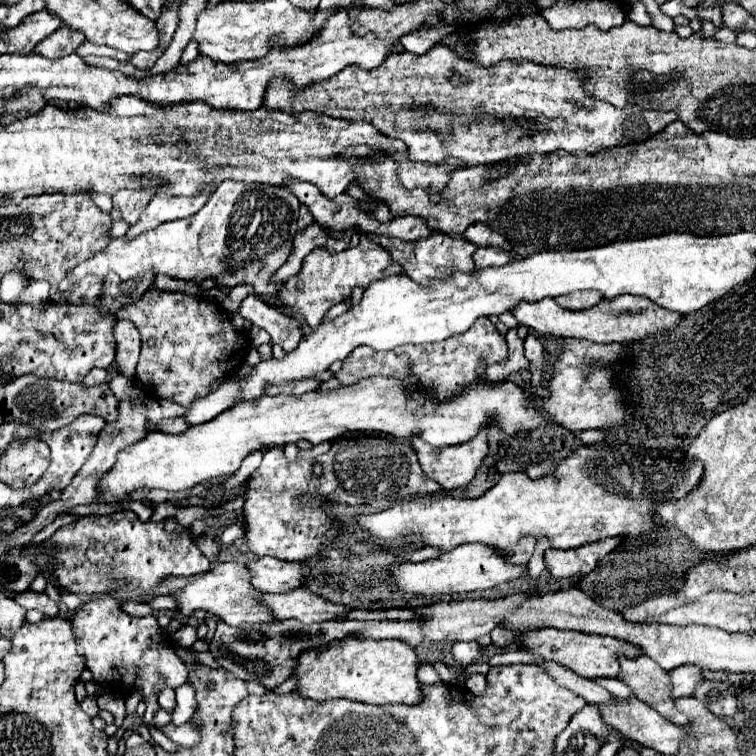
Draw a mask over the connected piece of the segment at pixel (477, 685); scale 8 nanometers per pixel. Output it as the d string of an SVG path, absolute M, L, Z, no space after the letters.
M473 673L473 675L467 675L465 679L465 687L473 693L473 695L483 695L485 693L485 675L481 673Z

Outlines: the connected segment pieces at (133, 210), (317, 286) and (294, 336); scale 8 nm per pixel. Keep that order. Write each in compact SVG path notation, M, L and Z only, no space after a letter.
M149 189L141 191L119 191L113 195L113 207L121 211L121 219L125 219L129 225L133 225L143 209L147 207L153 193Z
M361 237L359 247L355 249L347 249L343 253L327 253L325 249L317 249L311 251L305 261L303 261L303 269L301 273L291 277L283 289L279 291L279 303L283 301L285 307L297 311L303 315L305 323L309 327L317 327L317 323L321 323L323 315L337 303L343 303L345 299L351 297L351 291L355 287L367 289L371 281L375 279L383 279L389 275L399 275L402 267L397 267L397 263L391 263L389 253L385 253L381 247L377 247L373 241L369 241L367 237Z
M249 295L241 303L241 311L239 313L249 323L265 329L271 335L273 343L281 345L283 351L293 351L297 347L297 343L301 341L301 337L303 337L301 323L297 319L281 313L277 307L269 305L261 297Z

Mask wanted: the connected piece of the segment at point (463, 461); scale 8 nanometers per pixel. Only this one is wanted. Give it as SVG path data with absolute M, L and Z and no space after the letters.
M481 429L469 443L445 447L441 451L425 445L419 437L413 437L411 441L425 475L437 481L445 491L465 487L475 477L483 457L487 455L487 429Z

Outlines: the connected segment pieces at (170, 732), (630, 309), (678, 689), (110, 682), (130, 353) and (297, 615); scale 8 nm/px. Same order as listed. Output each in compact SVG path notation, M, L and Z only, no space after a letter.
M167 723L159 731L165 733L171 741L175 741L181 747L197 745L197 739L199 739L199 731L193 725L189 725L189 723L187 725L181 725L181 727L175 727L173 723Z
M621 295L613 301L601 301L591 309L571 311L563 309L555 303L555 299L541 299L539 303L519 303L513 309L517 321L541 335L555 335L555 337L575 337L575 339L589 339L597 343L613 343L613 341L635 341L645 339L655 333L667 333L677 327L685 315L667 311L645 297L635 295Z
M681 665L673 671L669 671L669 677L671 677L671 695L677 699L677 697L687 697L695 691L695 685L703 679L701 675L701 669L693 667L693 665Z
M99 595L71 617L71 625L87 655L87 669L93 673L93 681L101 683L103 687L127 691L129 685L131 691L141 691L145 699L151 693L161 693L165 687L177 689L187 681L187 667L175 655L175 651L167 647L155 615L129 617L117 597Z
M117 321L113 327L113 335L117 341L115 363L125 377L133 377L135 367L137 367L137 359L139 359L139 347L141 347L139 331L129 321Z
M303 587L283 595L265 593L263 603L273 611L275 619L297 619L305 625L323 621L347 621L347 613L351 611L349 607L325 601Z

